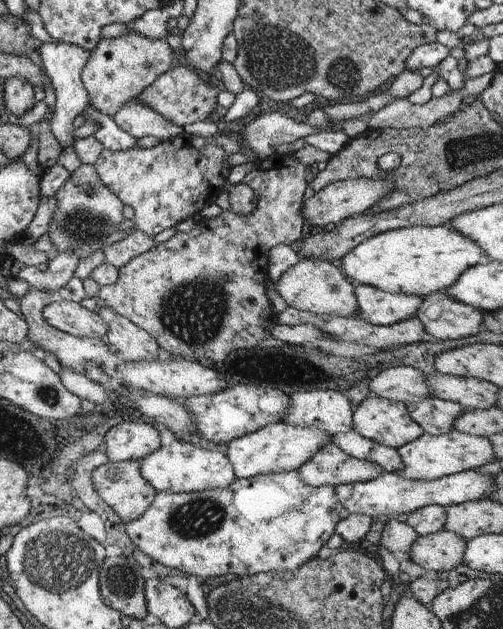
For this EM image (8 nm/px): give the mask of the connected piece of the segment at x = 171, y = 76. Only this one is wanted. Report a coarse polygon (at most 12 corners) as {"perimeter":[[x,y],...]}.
{"perimeter":[[164,72],[136,98],[174,125],[216,118],[220,88]]}

